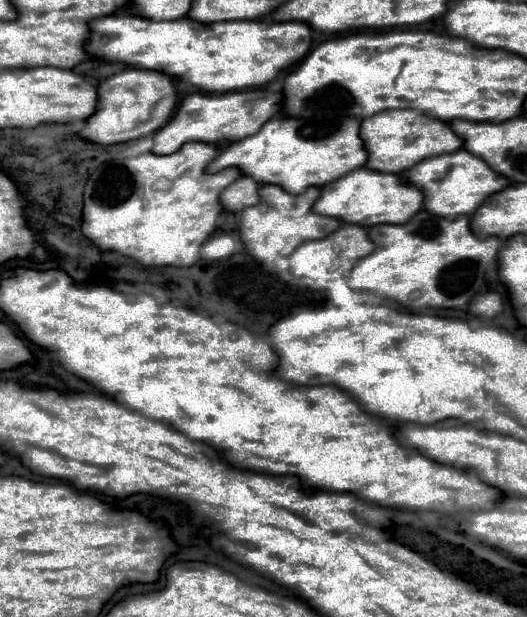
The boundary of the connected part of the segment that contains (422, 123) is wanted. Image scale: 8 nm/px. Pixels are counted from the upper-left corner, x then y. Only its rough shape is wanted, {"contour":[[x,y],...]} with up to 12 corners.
{"contour":[[418,110],[360,122],[370,170],[400,174],[462,148],[446,122]]}

